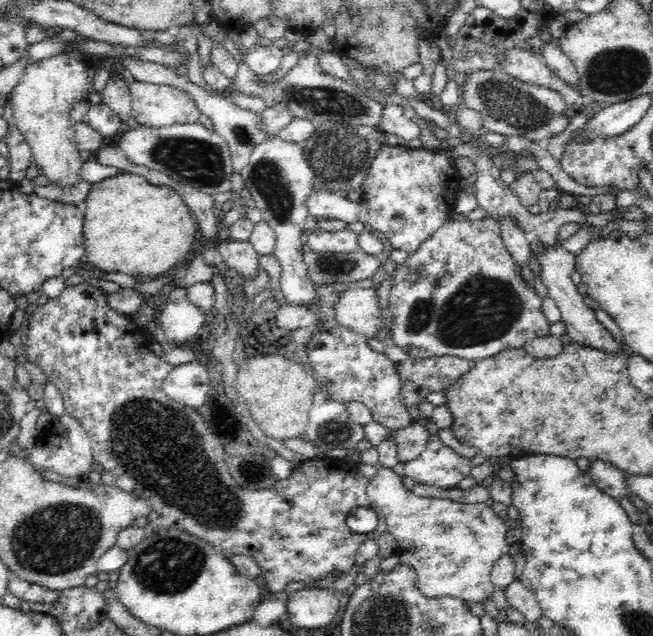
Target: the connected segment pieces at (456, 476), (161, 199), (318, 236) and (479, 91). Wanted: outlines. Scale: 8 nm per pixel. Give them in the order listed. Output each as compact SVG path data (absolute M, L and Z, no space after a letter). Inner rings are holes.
M431 434L420 456L399 462L393 469L401 477L410 476L417 483L452 489L458 487L460 480L466 478L472 468L470 458L462 457L445 446L438 434Z
M118 174L92 185L84 210L83 240L86 258L94 270L105 273L122 273L142 276L148 280L162 276L178 262L192 255L192 244L200 238L196 219L178 192L168 186L155 186L140 174Z
M313 228L309 232L306 246L312 252L322 255L360 251L358 234L347 228L334 232Z
M478 70L461 84L461 98L468 108L480 113L489 132L506 137L524 137L545 144L568 127L566 103L561 94L544 86L533 85L502 74L498 70Z

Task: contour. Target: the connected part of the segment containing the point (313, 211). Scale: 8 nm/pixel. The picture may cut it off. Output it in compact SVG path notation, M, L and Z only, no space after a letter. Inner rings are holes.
M320 190L307 201L308 214L317 219L340 220L347 224L358 222L360 204L336 192Z

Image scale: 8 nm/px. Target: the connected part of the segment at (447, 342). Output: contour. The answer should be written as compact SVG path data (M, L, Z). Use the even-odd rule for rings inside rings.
M486 216L482 220L470 219L458 221L455 219L446 220L430 238L426 238L418 250L410 254L409 260L403 264L396 264L396 271L392 275L393 285L389 293L388 304L390 311L391 338L394 344L408 352L410 357L428 358L433 356L457 356L469 361L477 361L483 358L490 358L499 352L508 349L522 349L522 346L534 338L548 336L550 332L550 322L546 319L542 311L542 300L534 287L530 287L521 276L521 268L515 263L514 258L510 257L510 252L506 250L501 236L501 226L498 217Z

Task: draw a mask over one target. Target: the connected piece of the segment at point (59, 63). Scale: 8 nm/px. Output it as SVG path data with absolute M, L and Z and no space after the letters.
M66 53L30 63L24 68L20 82L7 97L11 104L15 126L26 138L33 157L32 165L51 182L52 187L75 186L82 182L80 152L75 144L75 123L70 118L72 107L91 90L92 72L86 60L78 61Z

